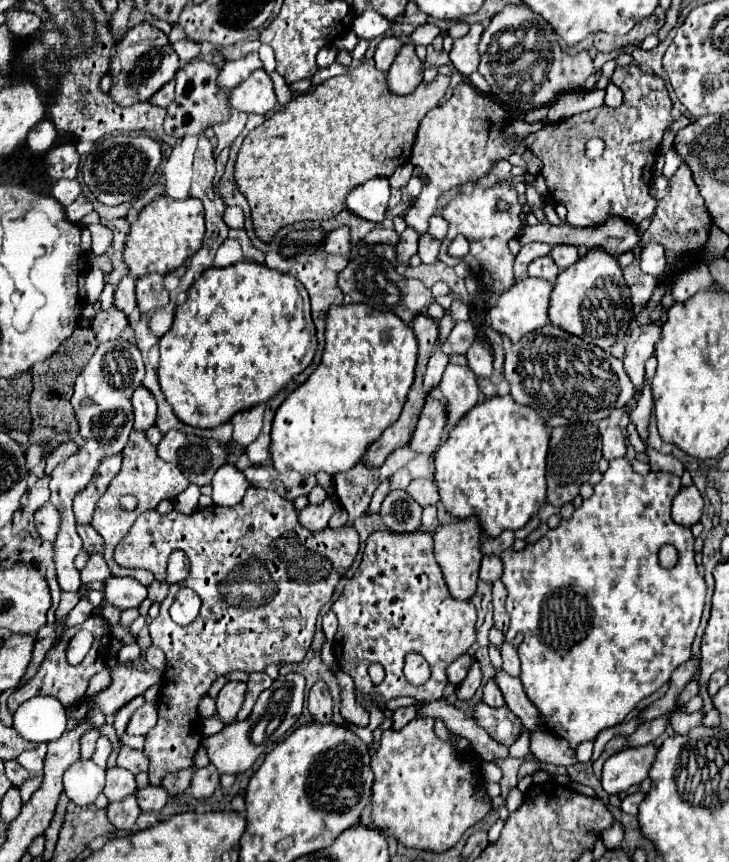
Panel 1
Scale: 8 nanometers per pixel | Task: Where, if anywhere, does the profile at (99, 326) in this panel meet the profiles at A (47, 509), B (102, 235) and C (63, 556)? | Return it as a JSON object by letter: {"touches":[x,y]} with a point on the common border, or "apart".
{"A":"apart","B":"apart","C":{"touches":[108,340]}}

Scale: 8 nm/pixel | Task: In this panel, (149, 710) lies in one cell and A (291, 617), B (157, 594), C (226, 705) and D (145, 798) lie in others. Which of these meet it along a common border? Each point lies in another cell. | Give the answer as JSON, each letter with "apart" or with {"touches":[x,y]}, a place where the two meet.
{"A":{"touches":[156,720]},"B":"apart","C":"apart","D":"apart"}

